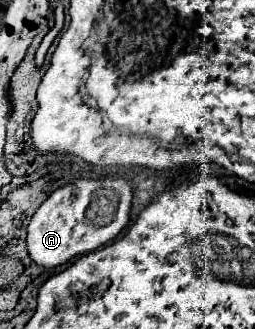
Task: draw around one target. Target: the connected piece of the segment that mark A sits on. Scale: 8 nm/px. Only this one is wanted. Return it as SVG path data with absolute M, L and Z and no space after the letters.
M79 179L49 195L49 199L35 211L27 227L29 257L45 267L55 269L79 255L93 253L97 247L111 243L131 215L131 185L123 179Z

